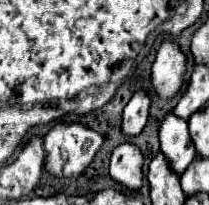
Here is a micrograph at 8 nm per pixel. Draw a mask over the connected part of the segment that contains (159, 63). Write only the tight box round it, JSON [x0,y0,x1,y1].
[151,38,187,100]

